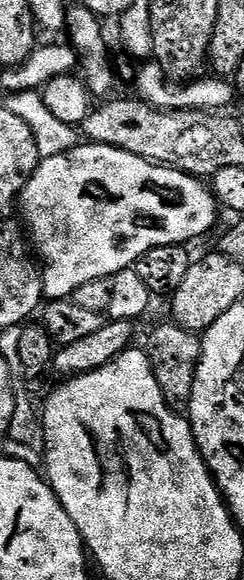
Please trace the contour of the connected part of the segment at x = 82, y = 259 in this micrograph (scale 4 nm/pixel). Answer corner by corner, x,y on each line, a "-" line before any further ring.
81,142
67,153
42,159
37,169
31,174
31,178
25,182
25,188
19,197
19,212
27,225
28,239
39,257
41,281
45,291
44,299
50,301
68,300
75,290
79,290
79,286
83,286
83,282
95,282
95,278
103,278
104,276
111,278
115,273
122,272
124,268
134,267
137,259
143,254
147,254
147,250
151,250
155,246
171,246
178,243
177,232
209,231
217,220
219,201
216,195
198,177
188,176
186,172
181,172
177,168
167,168
164,164
153,164
135,154
127,154
127,150
119,150
115,146

